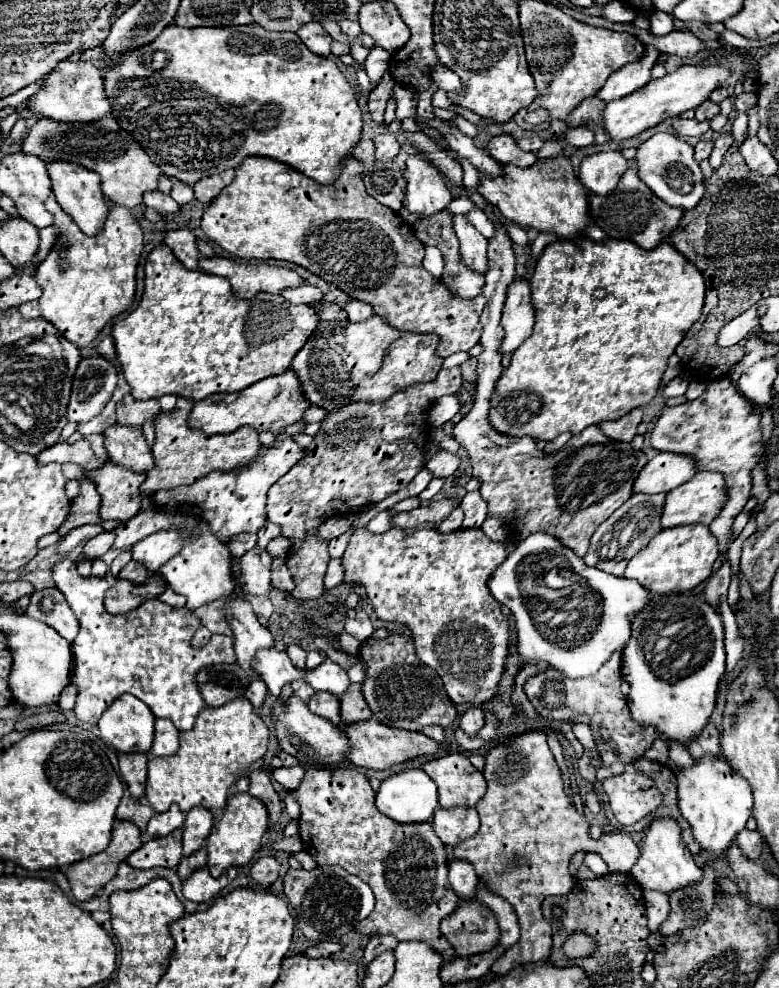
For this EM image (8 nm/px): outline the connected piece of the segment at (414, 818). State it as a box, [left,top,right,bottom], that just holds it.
[376,769,438,823]

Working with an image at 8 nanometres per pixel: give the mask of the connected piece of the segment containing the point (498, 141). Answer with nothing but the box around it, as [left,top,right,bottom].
[486,135,538,167]

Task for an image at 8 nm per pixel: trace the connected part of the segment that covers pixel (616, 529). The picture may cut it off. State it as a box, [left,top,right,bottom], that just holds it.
[584,493,666,577]

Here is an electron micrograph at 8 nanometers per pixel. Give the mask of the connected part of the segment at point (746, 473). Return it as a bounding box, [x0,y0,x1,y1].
[650,377,760,551]

